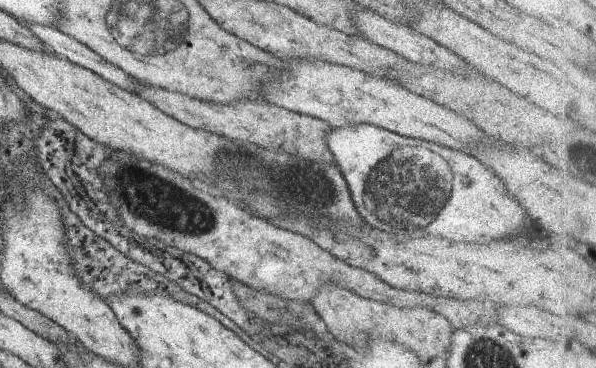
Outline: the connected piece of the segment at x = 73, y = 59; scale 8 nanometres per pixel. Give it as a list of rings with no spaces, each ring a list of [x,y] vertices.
[[[26,22],[24,26],[45,44],[53,54],[67,58],[71,63],[96,73],[99,77],[129,92],[139,93],[142,83],[128,76],[122,69],[105,61],[98,53],[61,33],[58,27]]]

